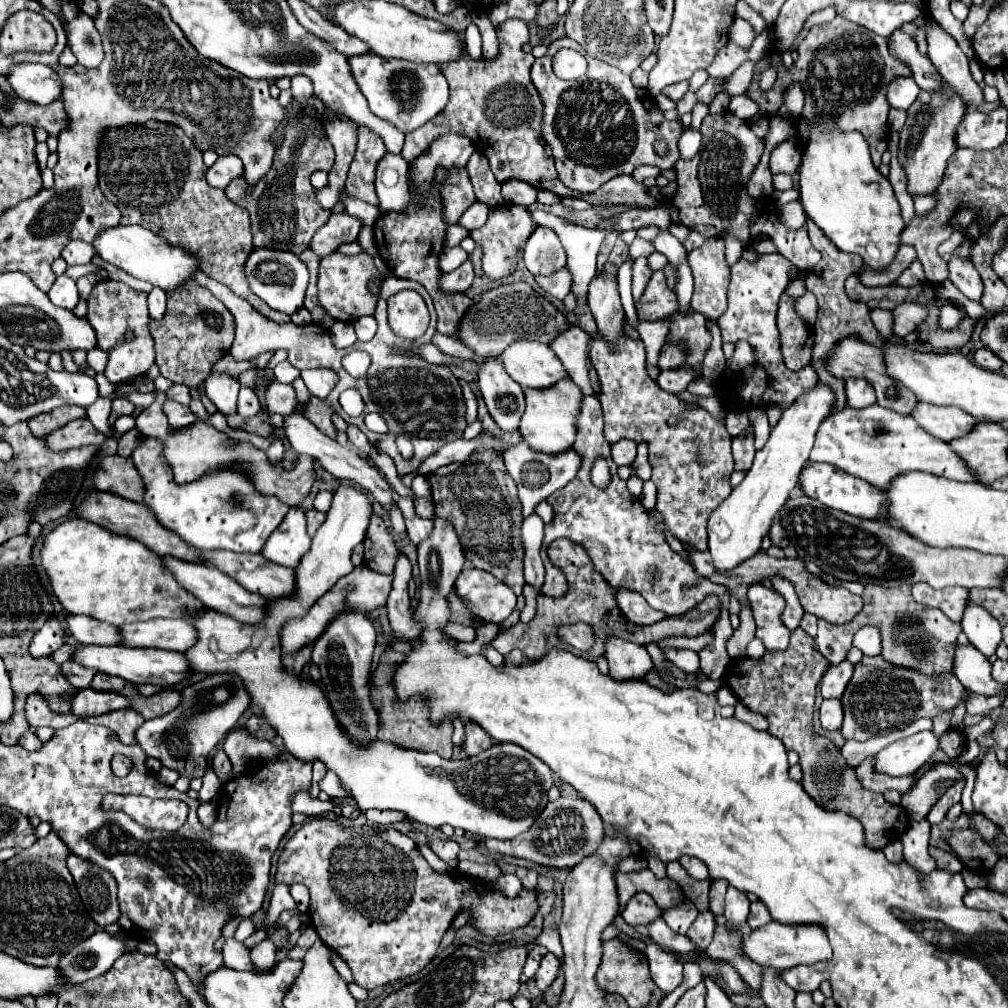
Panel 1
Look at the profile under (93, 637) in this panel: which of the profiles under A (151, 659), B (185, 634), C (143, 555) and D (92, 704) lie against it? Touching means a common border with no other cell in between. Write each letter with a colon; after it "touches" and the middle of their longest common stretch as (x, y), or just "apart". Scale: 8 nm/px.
A: touches (99, 644)
B: touches (119, 636)
C: touches (94, 618)
D: apart

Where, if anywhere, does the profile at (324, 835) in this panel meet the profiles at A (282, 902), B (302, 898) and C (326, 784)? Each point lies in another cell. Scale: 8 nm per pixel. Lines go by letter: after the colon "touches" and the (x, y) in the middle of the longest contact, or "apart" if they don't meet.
A: touches (283, 883)
B: touches (308, 892)
C: apart

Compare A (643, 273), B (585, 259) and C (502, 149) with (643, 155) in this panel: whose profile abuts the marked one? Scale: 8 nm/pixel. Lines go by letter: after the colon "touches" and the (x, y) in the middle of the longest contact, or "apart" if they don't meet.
A: apart
B: apart
C: touches (551, 148)

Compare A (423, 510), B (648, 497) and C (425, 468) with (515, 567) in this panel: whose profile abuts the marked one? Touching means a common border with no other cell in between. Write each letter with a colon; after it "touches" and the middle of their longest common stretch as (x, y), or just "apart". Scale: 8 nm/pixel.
A: touches (433, 507)
B: apart
C: touches (460, 461)

